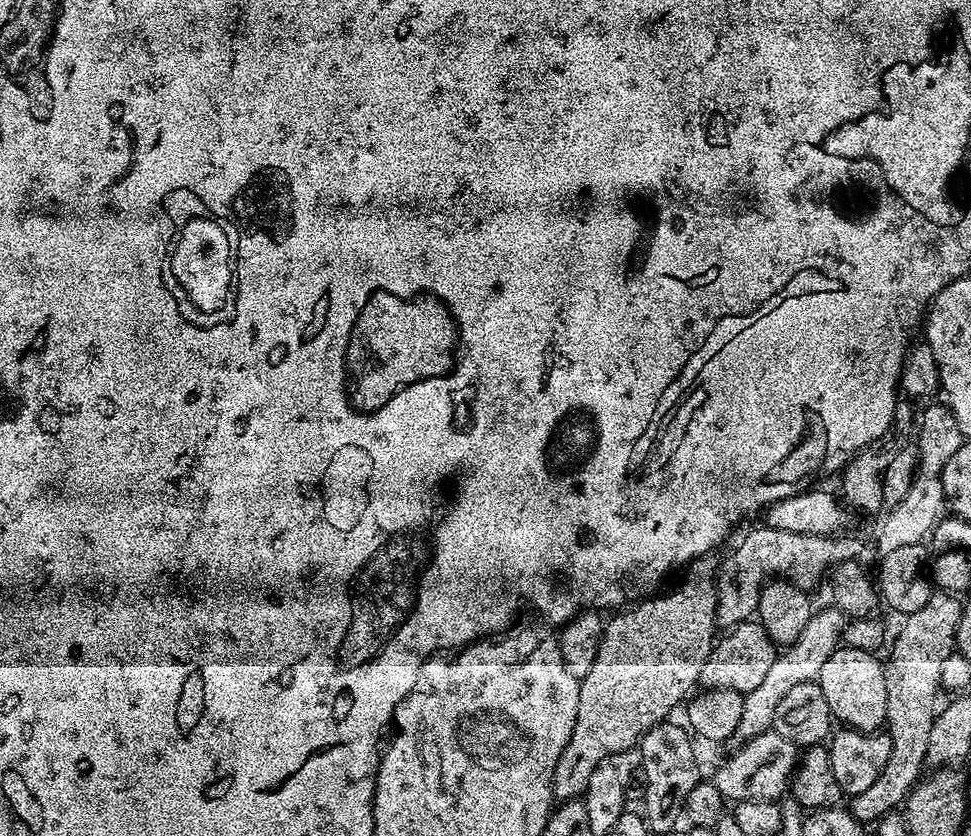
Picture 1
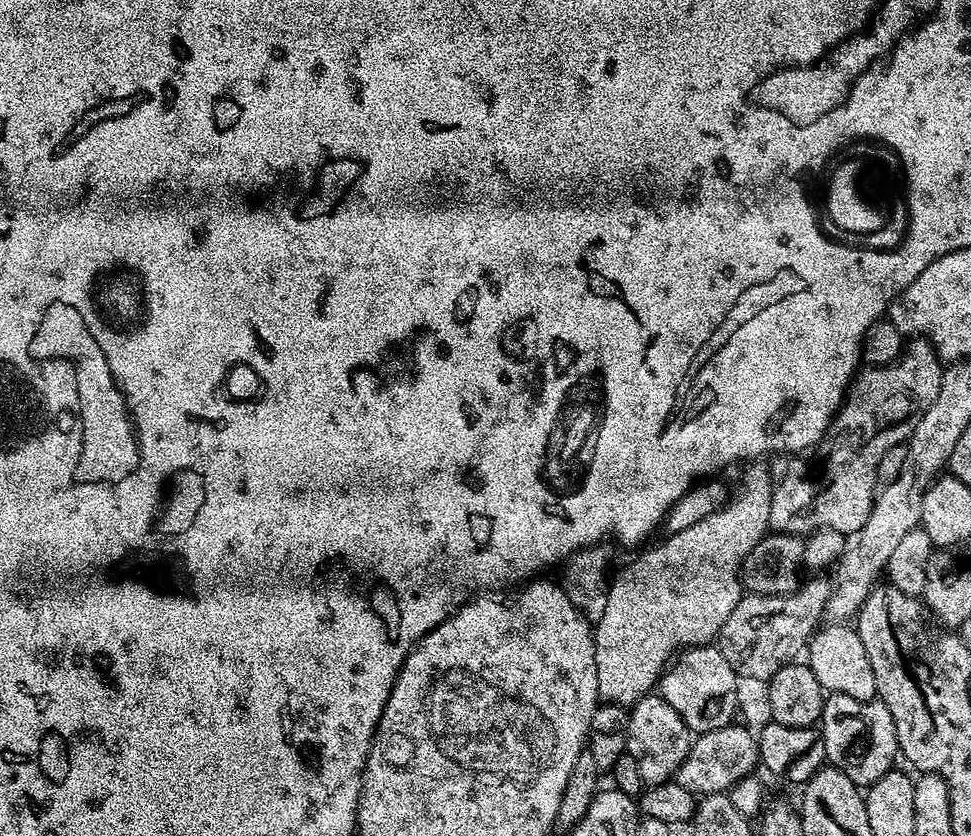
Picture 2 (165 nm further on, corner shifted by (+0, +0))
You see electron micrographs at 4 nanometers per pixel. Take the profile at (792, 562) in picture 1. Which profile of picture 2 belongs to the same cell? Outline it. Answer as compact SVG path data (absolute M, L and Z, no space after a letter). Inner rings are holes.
M912 338L907 341L906 347L900 356L891 364L874 364L864 366L852 377L844 403L839 412L832 418L832 425L824 434L823 443L818 450L811 453L812 464L817 472L811 476L808 472L788 472L784 477L779 477L778 483L772 489L772 505L768 527L773 532L795 533L796 528L817 530L833 528L845 534L857 532L858 529L870 518L870 510L876 501L878 481L876 471L878 462L882 462L882 454L894 445L901 443L912 435L913 421L904 420L908 415L925 412L938 398L938 390L942 386L942 374L945 365L936 354L932 343L923 338ZM880 416L893 416L900 420L896 428L884 428L884 420Z

